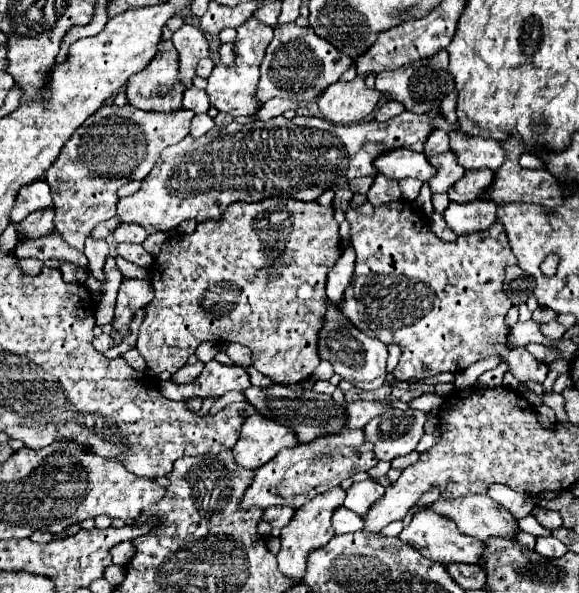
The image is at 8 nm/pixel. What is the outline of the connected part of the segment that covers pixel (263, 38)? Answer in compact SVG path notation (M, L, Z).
M250 17L246 23L242 23L238 29L238 37L234 41L234 51L236 51L236 61L234 65L215 65L212 73L207 78L206 93L210 97L210 103L224 113L230 113L234 117L240 115L252 115L258 109L256 101L256 87L258 87L258 77L260 77L260 63L264 57L264 51L268 43L272 41L272 27L256 21Z

